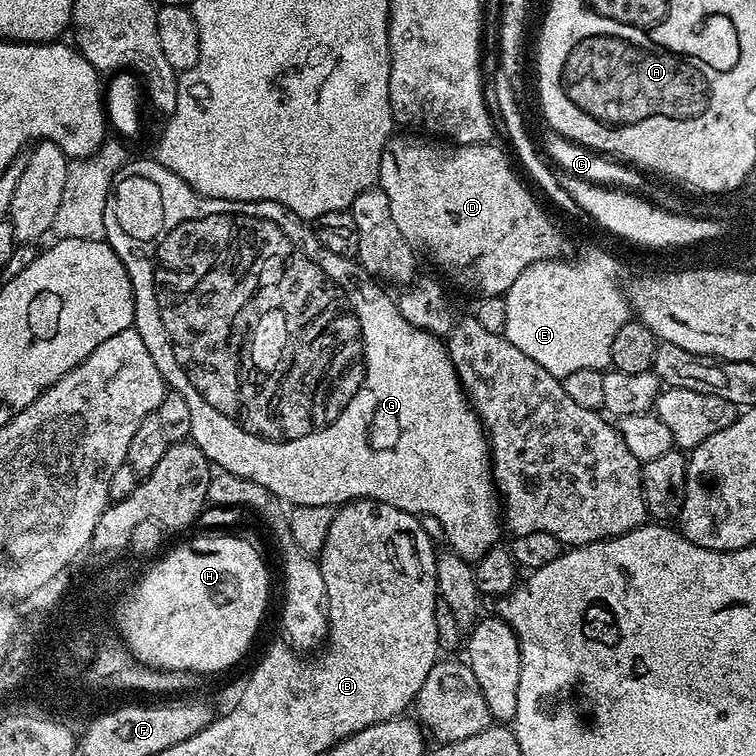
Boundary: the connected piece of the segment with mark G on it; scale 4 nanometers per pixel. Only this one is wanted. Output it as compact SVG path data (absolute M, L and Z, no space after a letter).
M148 160L125 163L117 172L106 202L104 240L128 271L136 299L136 332L142 334L142 342L146 342L146 350L150 350L150 358L154 358L167 387L182 394L190 405L191 443L198 445L217 469L266 486L273 498L285 500L288 506L343 506L353 498L377 500L417 517L429 516L437 520L444 527L447 547L463 560L475 562L497 547L501 543L502 500L492 477L488 436L460 385L448 357L447 343L434 333L406 322L399 303L393 297L391 300L383 292L385 289L356 260L330 254L330 250L318 242L315 231L278 202L242 202L200 196L185 180L178 178L178 174Z

